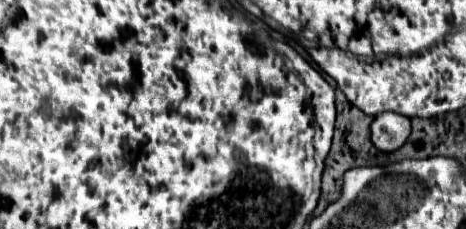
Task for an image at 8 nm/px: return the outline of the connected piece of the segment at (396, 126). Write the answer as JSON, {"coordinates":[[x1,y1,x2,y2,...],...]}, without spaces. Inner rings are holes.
{"coordinates":[[380,113,372,123,372,143,380,151,400,149,410,135,410,119,400,113]]}

